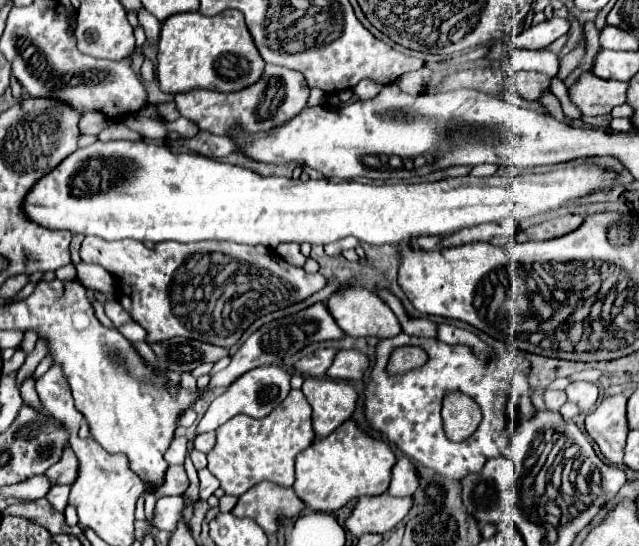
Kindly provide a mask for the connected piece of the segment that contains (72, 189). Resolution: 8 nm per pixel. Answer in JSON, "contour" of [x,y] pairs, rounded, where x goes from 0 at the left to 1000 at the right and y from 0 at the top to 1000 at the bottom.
{"contour":[[[149,258],[139,269],[114,277],[99,299],[70,321],[42,353],[36,368],[39,394],[77,419],[108,419],[111,427],[152,430],[164,441],[214,438],[214,441],[365,441],[387,449],[415,449],[430,456],[437,445],[493,445],[512,449],[537,434],[556,434],[562,445],[603,449],[628,445],[659,430],[706,430],[728,416],[756,408],[781,408],[793,397],[822,405],[881,375],[922,361],[934,350],[953,350],[966,339],[969,317],[956,306],[934,299],[912,299],[859,317],[822,321],[768,321],[759,328],[696,324],[681,335],[621,335],[621,339],[571,339],[559,332],[515,332],[515,328],[452,328],[452,324],[412,324],[393,310],[349,299],[308,280],[271,280],[249,262],[221,258]]]}

